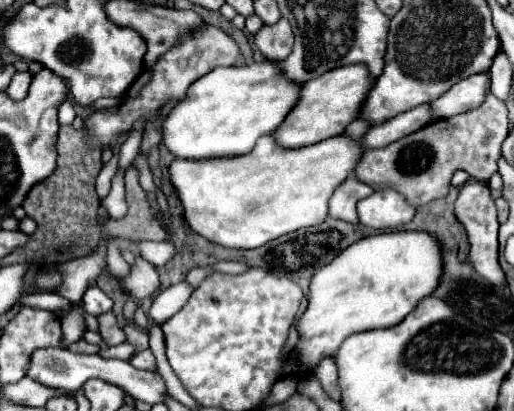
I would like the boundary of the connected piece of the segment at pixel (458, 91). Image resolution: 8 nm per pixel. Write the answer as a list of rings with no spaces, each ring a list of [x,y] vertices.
[[[490,72],[472,74],[458,84],[454,84],[442,98],[430,102],[436,118],[450,118],[454,114],[464,114],[478,108],[490,90]]]

